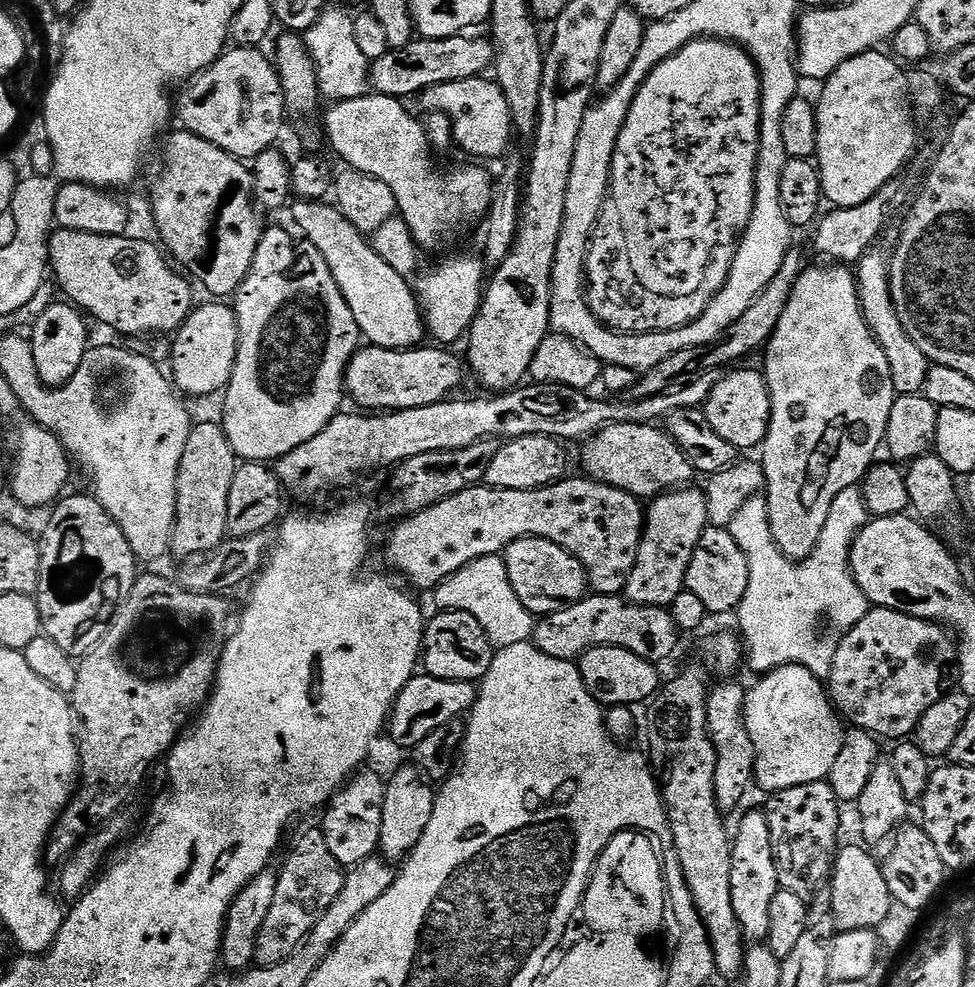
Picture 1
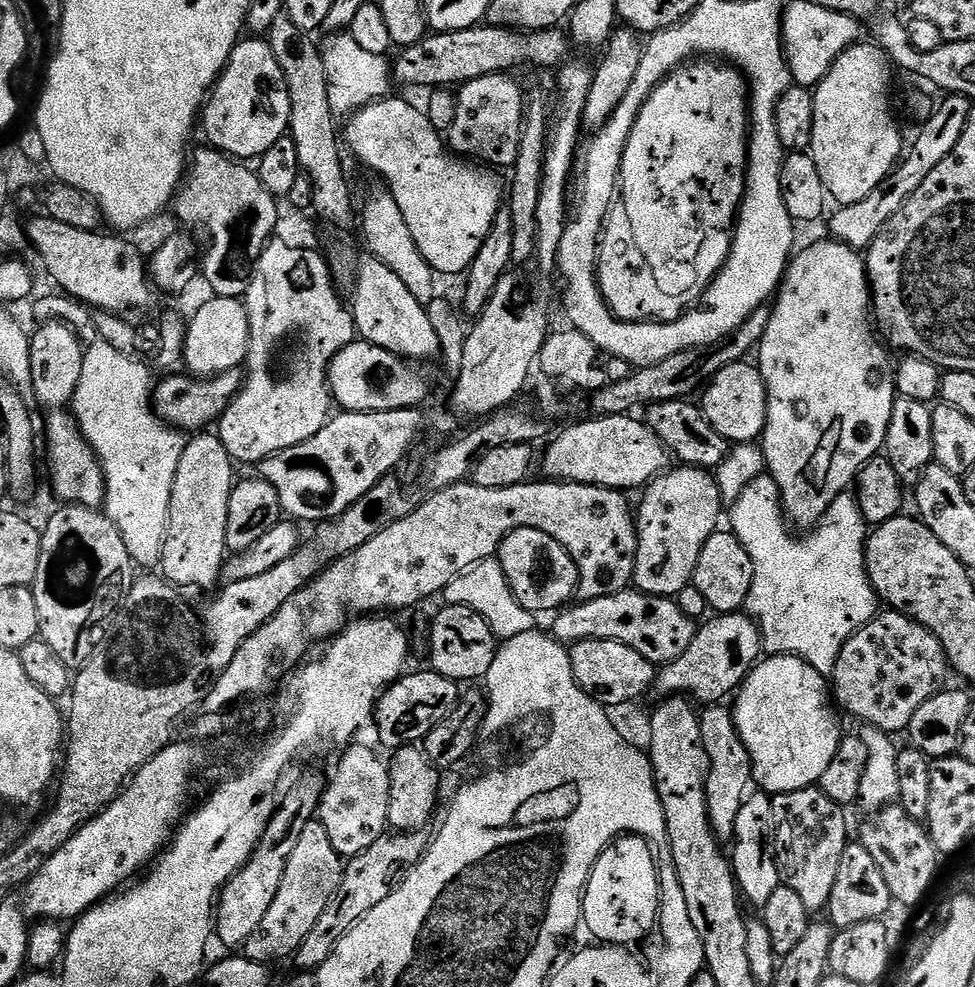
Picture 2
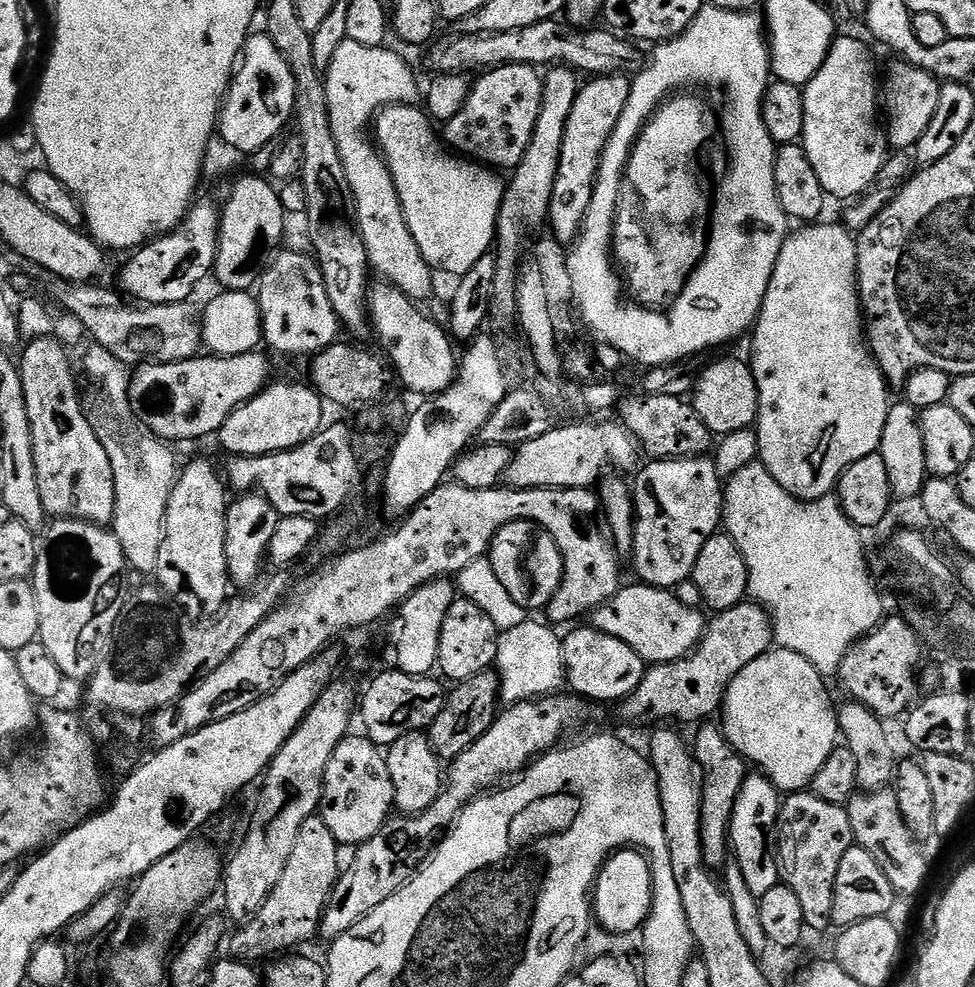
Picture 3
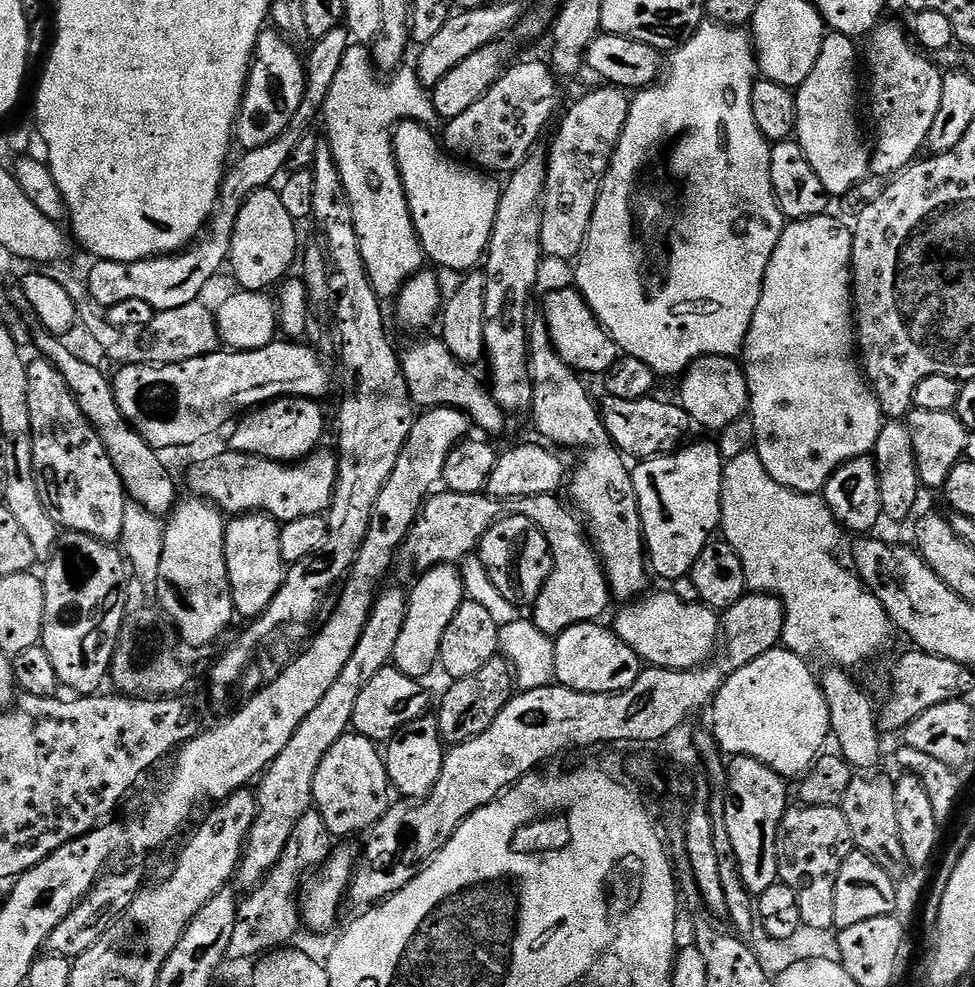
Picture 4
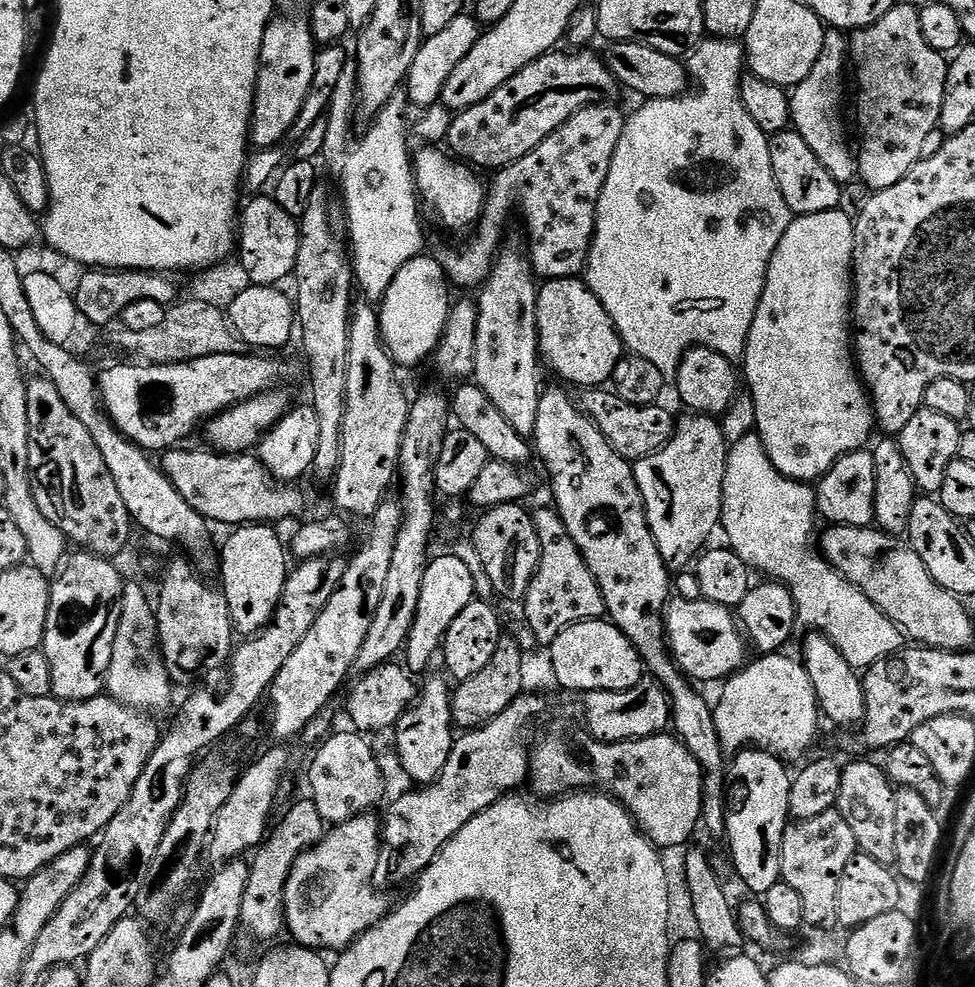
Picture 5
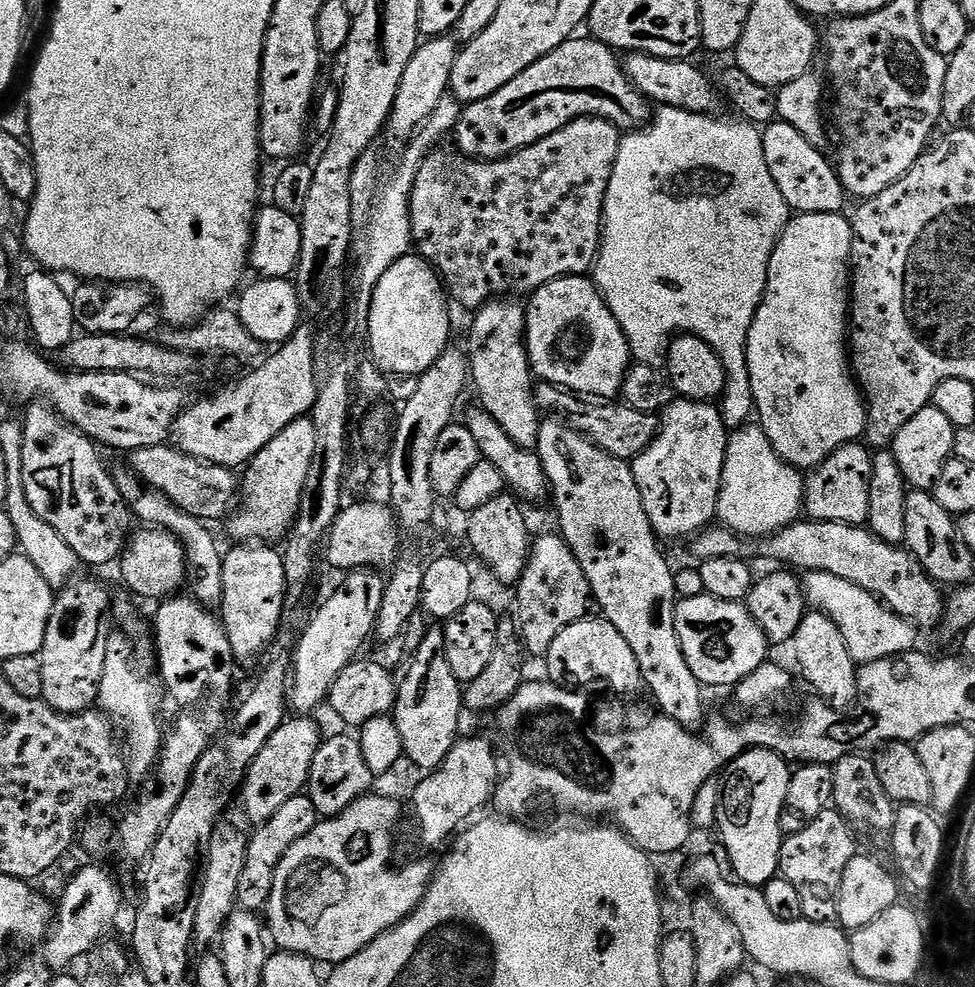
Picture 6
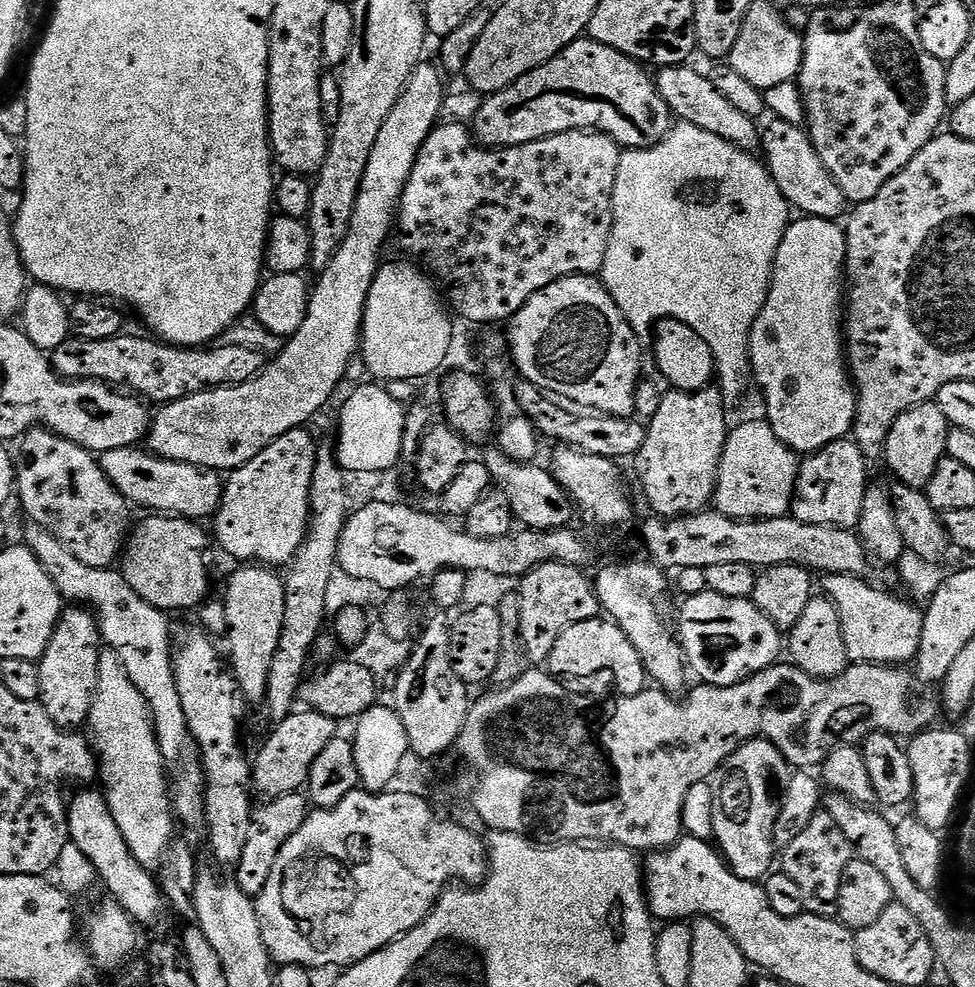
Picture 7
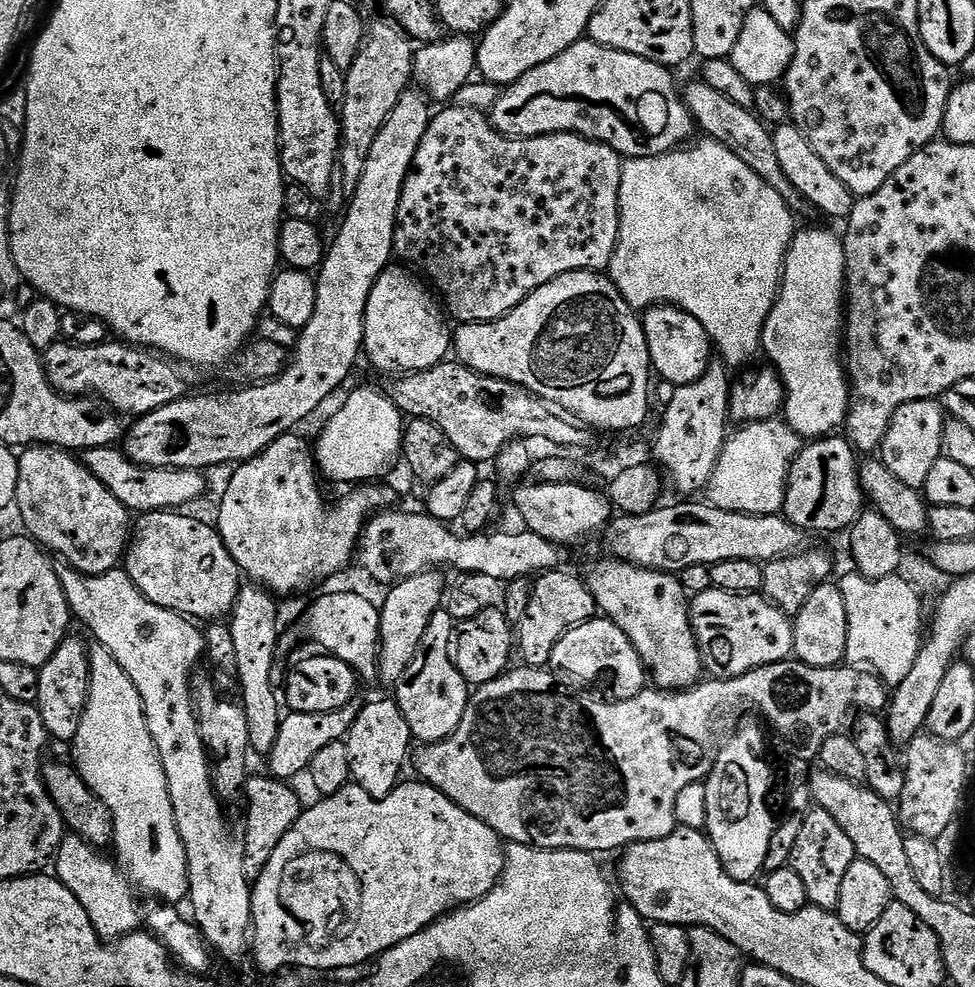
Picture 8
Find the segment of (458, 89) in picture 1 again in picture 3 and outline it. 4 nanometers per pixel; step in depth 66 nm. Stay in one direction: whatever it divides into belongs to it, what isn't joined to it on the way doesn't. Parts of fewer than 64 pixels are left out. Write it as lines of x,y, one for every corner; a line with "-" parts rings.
504,64
485,71
481,80
471,85
462,110
447,121
448,129
442,132
447,147
493,170
517,168
530,146
543,106
544,81
536,72
539,71
530,64

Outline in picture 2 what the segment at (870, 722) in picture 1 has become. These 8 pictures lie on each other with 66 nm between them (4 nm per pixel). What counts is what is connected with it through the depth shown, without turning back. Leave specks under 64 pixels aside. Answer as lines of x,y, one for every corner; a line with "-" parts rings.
884,610
842,646
830,677
830,692
835,703
857,716
861,725
889,734
903,733
914,710
941,691
940,683
949,672
948,656
931,630
911,616

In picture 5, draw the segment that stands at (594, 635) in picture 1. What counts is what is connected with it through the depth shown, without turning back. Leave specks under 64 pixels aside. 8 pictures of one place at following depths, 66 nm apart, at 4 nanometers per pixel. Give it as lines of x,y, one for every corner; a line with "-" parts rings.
676,598
669,603
666,609
666,644
670,649
677,666
680,667
681,672
684,673
685,677
691,678
693,681
719,680
719,682
724,682
728,680
730,676
744,668
746,664
746,659
744,659
744,644
746,648
746,637
742,631
741,625
738,623
737,617
734,615
733,609
727,608
726,606
718,606
714,602
710,602
703,598
699,600
681,600

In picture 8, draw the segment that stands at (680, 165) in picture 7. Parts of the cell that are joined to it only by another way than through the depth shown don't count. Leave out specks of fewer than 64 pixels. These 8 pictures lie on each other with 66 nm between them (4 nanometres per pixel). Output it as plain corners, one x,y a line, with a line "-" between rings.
716,140
701,141
661,156
623,161
620,233
610,278
631,308
647,310
666,303
694,314
711,338
719,359
729,369
744,370
761,351
762,330
780,292
784,259
798,231
798,220
782,194
762,182
738,154

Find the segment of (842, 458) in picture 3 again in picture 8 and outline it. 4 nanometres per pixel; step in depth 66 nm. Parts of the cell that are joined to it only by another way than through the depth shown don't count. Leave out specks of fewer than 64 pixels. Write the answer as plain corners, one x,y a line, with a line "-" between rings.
808,228
797,231
792,237
792,244
788,248
788,253
784,259
784,275
780,277
780,292
776,296
774,306
764,323
762,330
763,355
768,355
767,363
779,373
779,378
784,386
784,403
782,409
783,419
788,421
788,425
799,434
805,441
811,442
817,438
831,436
843,425
848,413
848,393
850,385
846,375
846,364
842,359
842,333
846,328
846,281
844,278
844,242
839,235
827,232
824,228

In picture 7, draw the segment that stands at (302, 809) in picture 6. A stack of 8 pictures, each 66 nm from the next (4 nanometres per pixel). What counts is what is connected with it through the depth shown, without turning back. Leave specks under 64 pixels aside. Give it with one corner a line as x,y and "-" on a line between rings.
287,792
285,796
273,796
260,803
253,807
250,834
246,834
246,846
242,848
242,854
234,866
237,886
253,898
260,896
266,882
270,882
270,870
274,870
274,862
278,862
282,846
286,846
286,842
298,834
298,826
306,822
310,811
309,797
300,792

